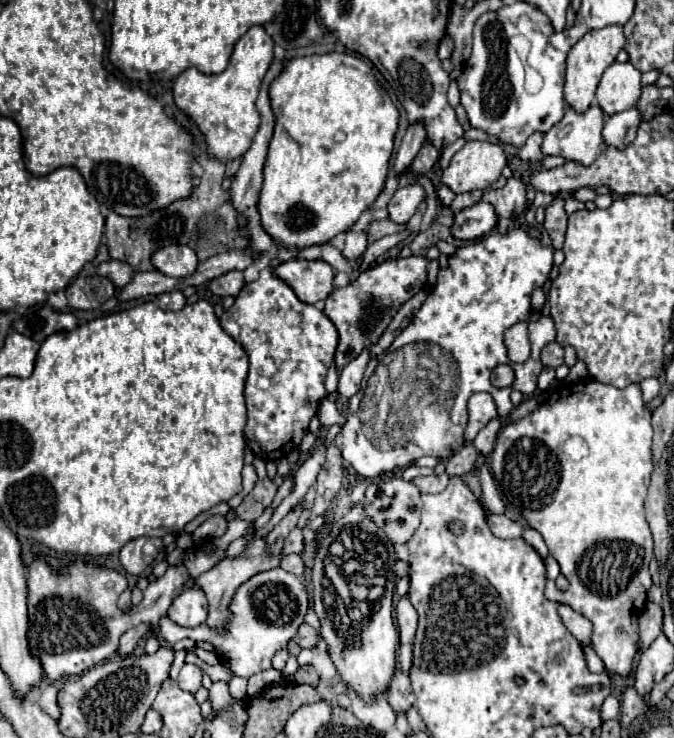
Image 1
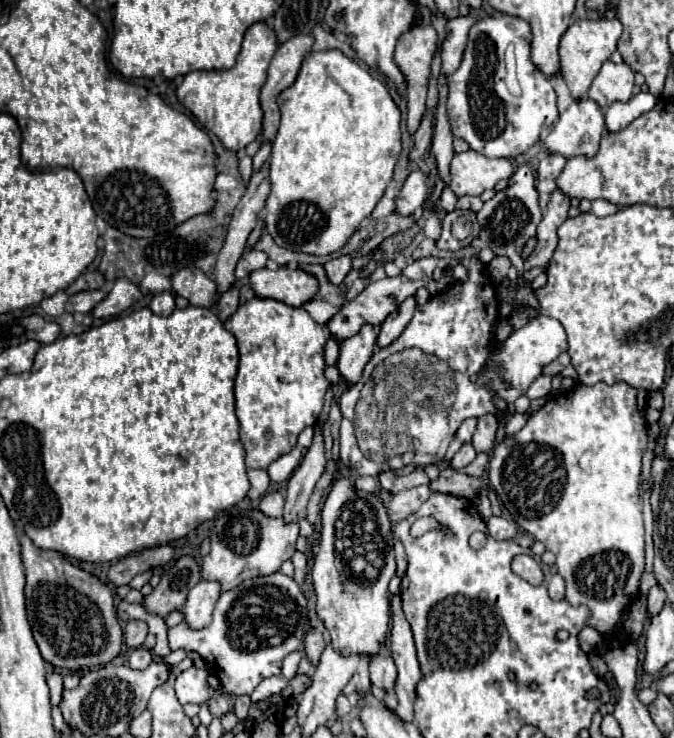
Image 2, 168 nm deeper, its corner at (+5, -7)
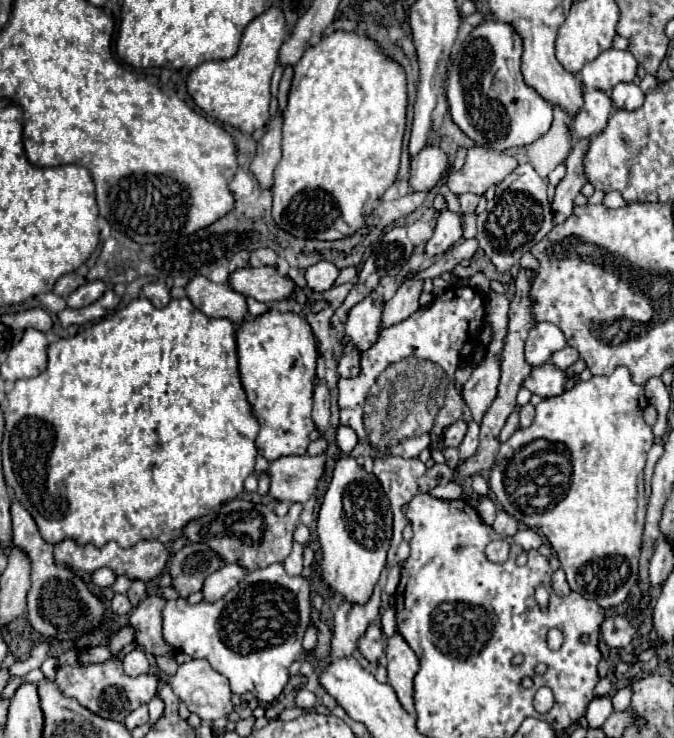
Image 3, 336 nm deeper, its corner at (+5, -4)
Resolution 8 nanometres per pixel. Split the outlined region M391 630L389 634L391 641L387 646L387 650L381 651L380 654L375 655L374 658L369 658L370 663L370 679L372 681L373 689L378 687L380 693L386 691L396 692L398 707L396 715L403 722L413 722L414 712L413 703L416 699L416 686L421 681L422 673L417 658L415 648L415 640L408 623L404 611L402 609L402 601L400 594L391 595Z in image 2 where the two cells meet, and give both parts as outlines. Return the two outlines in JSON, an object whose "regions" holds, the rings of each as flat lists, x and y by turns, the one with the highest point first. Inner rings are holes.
{"regions":[[[400,594,391,595,391,641,387,646,397,667,396,698,398,707,396,715,403,722,413,722,413,703,416,699,416,686,421,681,422,673,417,658,415,640,404,611]],[[388,650,381,651,374,658,369,658,370,679,373,689,378,687,380,693,394,691,396,678,398,677,397,667]]]}

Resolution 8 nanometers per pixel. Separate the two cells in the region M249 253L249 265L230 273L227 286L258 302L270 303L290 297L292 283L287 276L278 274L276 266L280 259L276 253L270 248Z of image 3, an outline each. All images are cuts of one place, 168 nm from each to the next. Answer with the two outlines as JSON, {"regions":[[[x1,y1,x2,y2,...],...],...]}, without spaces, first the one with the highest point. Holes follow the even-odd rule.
{"regions":[[[258,248,253,252,249,252,249,266,261,268,261,266,276,267,279,257,270,248]],[[246,266,234,270,228,276,227,286,234,292,252,297,258,302,276,302,290,297,292,283,287,276,281,276,276,267]]]}

